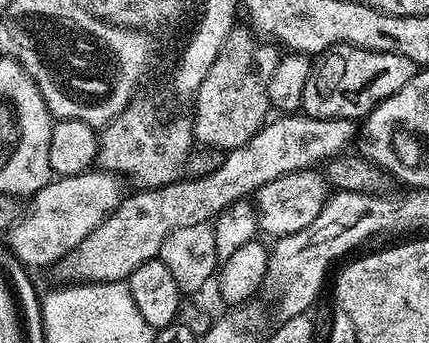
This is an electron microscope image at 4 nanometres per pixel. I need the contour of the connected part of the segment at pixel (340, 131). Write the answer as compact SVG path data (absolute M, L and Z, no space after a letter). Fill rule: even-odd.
M282 114L277 118L279 120L271 119L263 124L262 129L253 138L244 142L244 146L229 149L225 153L226 161L215 172L210 172L207 176L198 176L195 180L183 178L168 186L143 188L135 191L133 193L135 196L130 196L127 200L125 197L118 207L104 218L104 222L100 222L100 226L96 226L96 230L92 230L92 234L88 234L88 238L80 242L80 246L76 246L63 260L53 265L52 272L62 279L59 281L69 282L71 285L116 284L129 281L136 266L155 259L161 253L164 238L168 238L172 230L180 226L210 224L228 206L253 197L268 182L276 182L276 178L284 174L313 169L327 160L343 155L358 136L358 126L353 120L316 119L305 114Z

